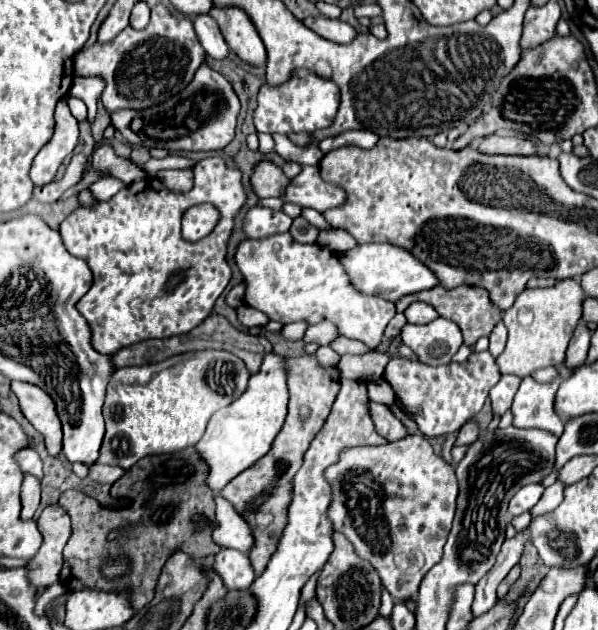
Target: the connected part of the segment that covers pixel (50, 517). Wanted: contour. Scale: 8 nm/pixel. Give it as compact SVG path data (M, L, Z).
M52 504L46 506L38 518L38 528L44 536L42 548L38 550L38 554L24 566L28 570L30 576L30 584L48 584L48 580L58 580L60 568L62 568L62 550L70 538L70 516L68 512L60 506L60 504Z

